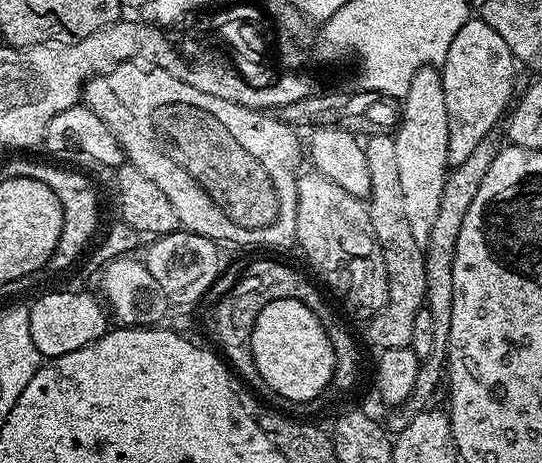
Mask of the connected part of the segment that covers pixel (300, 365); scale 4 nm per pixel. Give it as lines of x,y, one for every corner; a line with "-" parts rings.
283,299
282,301
270,301
258,313
258,321
254,321
252,330
252,366
255,374
276,395
289,399
292,403
308,403
316,399
324,390
329,390
332,374
336,368
334,349
330,345
330,337
326,337
326,329
322,321
302,301

